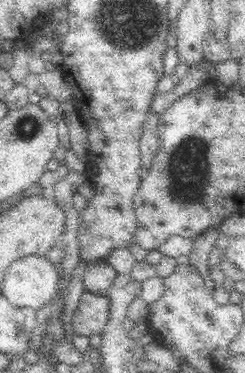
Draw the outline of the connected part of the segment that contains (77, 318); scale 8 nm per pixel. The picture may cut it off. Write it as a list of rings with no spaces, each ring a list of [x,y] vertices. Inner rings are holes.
[[[84,290],[73,313],[72,325],[77,335],[102,335],[111,321],[110,296]]]

